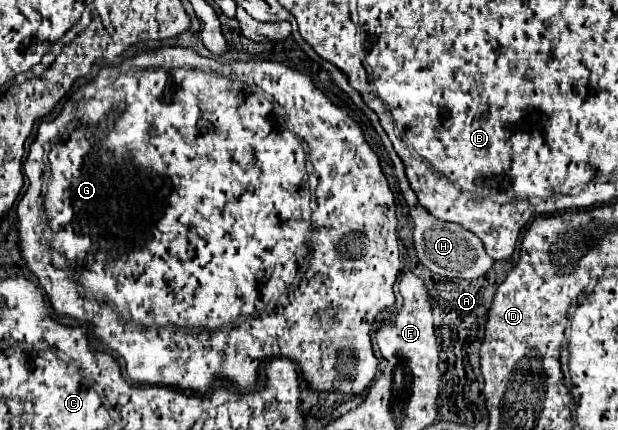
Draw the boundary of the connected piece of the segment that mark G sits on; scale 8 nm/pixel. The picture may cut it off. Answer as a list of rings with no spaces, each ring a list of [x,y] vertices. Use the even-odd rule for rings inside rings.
[[[161,47],[161,49],[159,49],[159,51],[153,51],[153,53],[141,53],[141,55],[137,55],[137,57],[133,57],[133,59],[127,59],[127,67],[133,67],[133,69],[129,69],[129,71],[127,71],[127,73],[123,73],[123,75],[119,75],[119,77],[117,77],[117,79],[115,79],[115,81],[113,81],[113,85],[109,85],[109,87],[105,87],[105,89],[99,89],[99,91],[97,91],[97,97],[93,97],[93,99],[89,99],[89,101],[87,101],[87,103],[85,103],[85,101],[81,101],[81,103],[79,103],[79,115],[77,115],[77,119],[75,119],[75,121],[71,121],[71,119],[73,119],[73,113],[71,113],[71,111],[69,111],[69,113],[63,113],[63,115],[61,115],[61,117],[59,117],[59,119],[55,119],[55,121],[48,121],[48,122],[47,122],[47,121],[42,121],[42,122],[41,122],[41,123],[40,123],[40,125],[39,125],[39,127],[38,127],[38,132],[37,132],[37,135],[36,135],[36,138],[35,138],[35,140],[34,140],[34,141],[33,141],[33,145],[30,145],[30,148],[29,148],[29,155],[27,155],[27,159],[25,159],[25,165],[23,165],[23,167],[25,167],[25,169],[27,169],[27,177],[29,177],[29,189],[27,189],[27,193],[25,193],[25,195],[23,195],[23,199],[21,199],[21,201],[19,201],[19,207],[17,207],[17,215],[19,215],[19,223],[21,223],[21,229],[19,229],[19,231],[21,231],[21,235],[19,235],[19,237],[21,237],[21,253],[23,253],[23,257],[25,257],[25,261],[27,261],[27,265],[29,265],[29,269],[31,269],[31,271],[33,271],[33,273],[35,273],[35,275],[37,275],[37,277],[39,277],[39,283],[41,283],[41,287],[43,287],[43,289],[45,289],[45,293],[47,293],[47,295],[49,295],[49,301],[51,301],[51,305],[53,305],[53,309],[55,309],[55,311],[57,311],[57,313],[61,313],[61,315],[71,315],[71,317],[75,317],[75,319],[79,319],[79,321],[83,321],[83,323],[89,323],[89,325],[91,325],[91,327],[93,327],[93,331],[95,331],[95,335],[97,335],[97,337],[99,337],[99,339],[101,339],[101,341],[103,341],[103,343],[105,343],[105,345],[107,345],[107,347],[109,347],[109,349],[113,349],[113,351],[117,351],[117,353],[119,353],[119,355],[121,355],[121,357],[123,357],[123,359],[125,359],[125,371],[127,371],[127,375],[129,375],[129,379],[131,379],[131,381],[133,381],[133,383],[135,383],[135,385],[137,385],[137,383],[147,383],[147,385],[177,385],[177,387],[183,387],[183,389],[195,389],[195,391],[207,391],[207,389],[209,389],[209,387],[211,387],[211,383],[213,383],[213,381],[215,381],[215,379],[217,379],[217,377],[223,377],[223,379],[229,379],[229,381],[231,381],[231,383],[235,383],[235,385],[237,385],[237,387],[241,387],[241,389],[253,389],[253,387],[255,387],[255,379],[257,379],[257,365],[259,365],[259,363],[261,363],[261,361],[263,361],[263,359],[265,359],[265,357],[287,357],[287,359],[291,359],[291,361],[297,361],[297,363],[299,363],[299,367],[303,367],[303,369],[305,369],[305,379],[307,379],[307,381],[309,381],[309,385],[311,385],[311,389],[313,389],[313,391],[331,391],[331,389],[333,389],[333,391],[343,391],[343,393],[351,393],[351,395],[361,395],[361,393],[363,393],[363,391],[365,391],[365,389],[367,389],[367,387],[369,387],[369,385],[371,385],[371,381],[373,381],[373,379],[375,379],[375,375],[377,375],[377,365],[379,365],[379,361],[377,361],[377,359],[375,359],[375,355],[373,355],[373,349],[371,349],[371,335],[369,335],[369,333],[371,333],[371,327],[373,327],[373,319],[375,319],[375,317],[377,317],[377,313],[379,313],[379,311],[381,311],[381,309],[391,309],[391,307],[393,307],[393,303],[395,303],[395,295],[393,295],[393,283],[395,283],[395,279],[397,279],[397,273],[399,273],[399,247],[397,247],[397,219],[395,219],[395,199],[393,199],[393,193],[391,193],[391,189],[389,189],[389,183],[387,183],[387,179],[385,179],[385,175],[383,175],[383,173],[381,173],[381,167],[379,167],[379,159],[377,159],[377,155],[375,155],[375,153],[373,153],[373,149],[371,149],[371,147],[369,147],[369,145],[367,145],[367,141],[365,141],[365,137],[363,137],[363,133],[361,133],[361,127],[359,127],[359,125],[357,125],[357,123],[355,123],[355,121],[353,121],[353,119],[351,119],[351,117],[349,117],[349,115],[347,115],[347,113],[345,113],[345,111],[343,111],[343,109],[339,109],[339,107],[335,107],[335,105],[333,105],[333,103],[331,103],[331,101],[329,101],[329,99],[327,99],[327,97],[325,97],[325,95],[323,95],[323,93],[321,93],[321,91],[319,91],[319,89],[317,89],[317,87],[315,87],[315,85],[313,85],[313,81],[311,81],[311,79],[309,79],[309,77],[307,77],[307,75],[303,75],[303,73],[299,73],[299,71],[295,71],[295,69],[289,69],[289,67],[285,67],[285,65],[283,65],[283,63],[277,63],[277,61],[265,61],[265,59],[259,59],[259,61],[239,61],[239,63],[231,63],[231,65],[229,65],[229,63],[225,63],[225,65],[221,65],[221,63],[217,63],[217,61],[213,61],[213,59],[205,59],[205,57],[201,57],[201,55],[197,55],[197,53],[195,53],[195,51],[193,51],[193,49],[183,49],[183,47]],[[67,121],[71,121],[71,123],[69,123],[69,125],[67,125],[67,127],[65,127],[65,129],[63,129],[63,139],[61,139],[61,143],[59,143],[59,145],[55,145],[55,147],[53,147],[53,149],[51,149],[51,153],[49,153],[49,169],[51,169],[51,183],[49,183],[49,187],[47,187],[47,197],[45,197],[45,211],[47,211],[47,217],[49,217],[49,219],[51,219],[51,221],[49,221],[49,223],[51,223],[51,229],[53,229],[53,241],[51,241],[51,243],[53,243],[53,245],[49,245],[49,251],[51,251],[51,253],[47,253],[47,245],[43,245],[43,193],[41,193],[41,187],[43,187],[43,161],[39,161],[39,157],[43,157],[43,154],[45,154],[45,151],[44,151],[44,148],[43,148],[43,144],[45,144],[45,143],[46,143],[46,142],[50,142],[50,141],[53,141],[53,142],[55,142],[55,141],[56,141],[56,140],[57,140],[57,139],[58,139],[58,137],[59,137],[59,127],[63,127],[63,125],[65,125],[65,123],[67,123]],[[309,237],[313,237],[313,257],[311,257],[311,261],[309,261],[309,267],[307,267],[307,271],[305,271],[305,275],[303,275],[303,281],[301,281],[301,283],[299,283],[299,287],[297,287],[297,289],[295,289],[295,291],[291,291],[291,293],[287,293],[287,289],[289,289],[289,287],[291,287],[291,283],[293,283],[293,281],[295,281],[295,277],[297,277],[297,271],[299,271],[299,267],[301,267],[301,265],[303,265],[303,261],[305,261],[305,257],[307,257],[307,251],[309,251]],[[285,293],[287,293],[287,295],[289,295],[289,303],[287,303],[287,305],[285,305],[285,307],[281,307],[281,305],[279,305],[279,301],[281,301],[281,297],[283,297],[283,295],[285,295]]]

